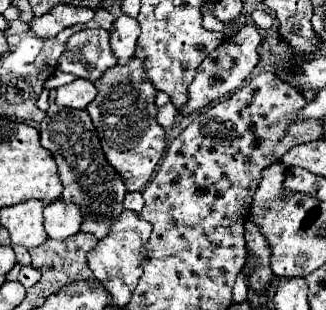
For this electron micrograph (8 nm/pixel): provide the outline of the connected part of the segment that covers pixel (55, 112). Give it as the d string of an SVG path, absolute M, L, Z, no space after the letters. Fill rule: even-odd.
M50 89L50 107L46 111L46 117L40 123L42 147L46 147L58 163L58 173L64 183L62 199L66 203L78 205L82 211L80 231L92 233L96 235L96 239L104 239L112 227L112 215L114 219L118 219L118 215L124 211L122 201L124 201L124 195L128 193L126 183L106 161L106 155L102 151L100 139L96 135L96 129L88 113L56 105L54 91L56 89Z

